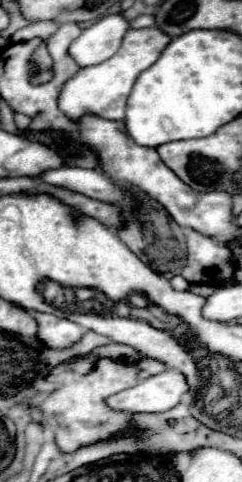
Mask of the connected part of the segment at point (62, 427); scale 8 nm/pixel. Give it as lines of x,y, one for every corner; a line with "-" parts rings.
103,357
97,361
97,365
91,373
83,375
83,379
77,379
73,375
73,371
65,371
65,375
51,375
47,381
59,383
59,387
53,389
39,407
43,411
43,421
47,421
59,437
59,441
57,441
59,449
69,453
83,445
95,443
99,439
107,439
113,433
129,433
129,435
135,433
135,431
127,429
131,417
125,413
119,413
119,411
111,411
105,405
105,397
133,387
139,381
137,373
139,373
139,369
135,365
123,365
113,359

